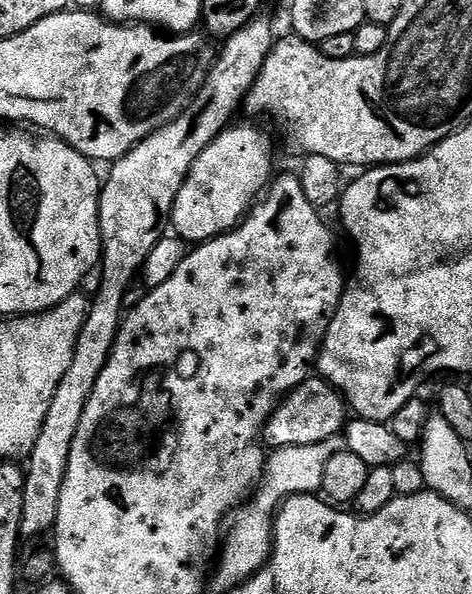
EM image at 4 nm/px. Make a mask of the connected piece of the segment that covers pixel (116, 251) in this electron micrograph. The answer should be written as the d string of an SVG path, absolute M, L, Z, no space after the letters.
M256 19L241 27L231 37L222 42L221 52L216 56L209 75L203 86L195 92L191 104L178 117L165 127L153 131L133 151L125 154L120 161L110 166L111 174L106 174L99 190L99 226L103 236L103 255L99 273L99 290L95 293L95 301L90 302L87 318L77 335L77 347L73 351L73 363L69 363L69 371L65 371L65 379L57 383L57 395L53 395L53 403L49 403L49 412L45 414L45 423L41 423L41 435L37 435L37 443L33 443L33 451L25 459L23 475L23 498L21 499L21 523L19 524L20 538L39 537L42 533L50 534L57 519L57 503L61 497L61 483L65 481L65 467L69 463L69 451L73 447L73 435L77 435L77 423L81 423L81 415L85 415L85 403L89 395L93 395L93 387L97 387L97 375L105 367L109 355L115 346L115 337L119 333L123 296L127 288L140 276L145 259L149 259L149 251L157 247L157 243L165 235L163 228L168 228L171 212L175 206L177 195L201 151L217 139L224 129L236 120L235 112L244 106L247 92L253 87L265 59L271 53L271 46L277 40L277 33L271 30L271 25L264 19Z

